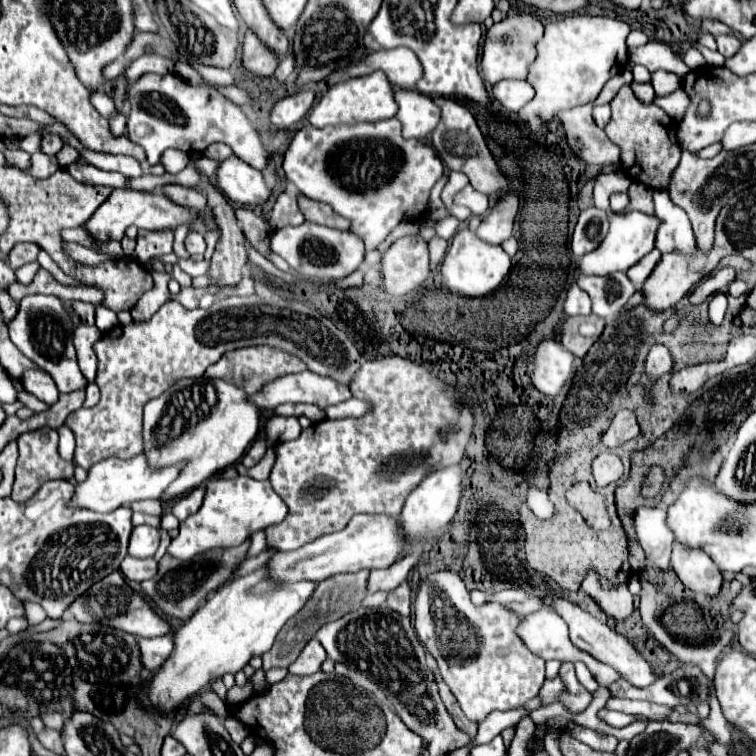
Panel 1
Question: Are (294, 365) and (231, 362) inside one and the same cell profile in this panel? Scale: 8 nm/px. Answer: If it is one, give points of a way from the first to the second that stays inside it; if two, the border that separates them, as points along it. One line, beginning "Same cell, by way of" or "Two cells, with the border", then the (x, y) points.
Same cell, by way of (262, 364)

